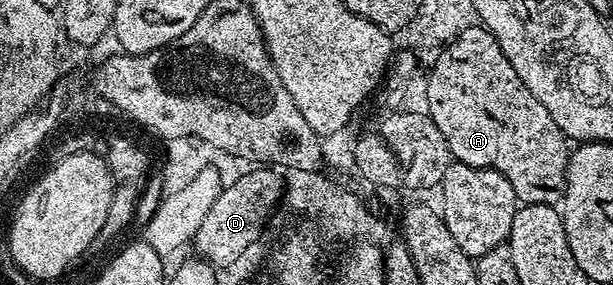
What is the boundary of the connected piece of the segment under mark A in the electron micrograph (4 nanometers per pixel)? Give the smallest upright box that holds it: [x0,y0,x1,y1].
[424,25,571,205]

